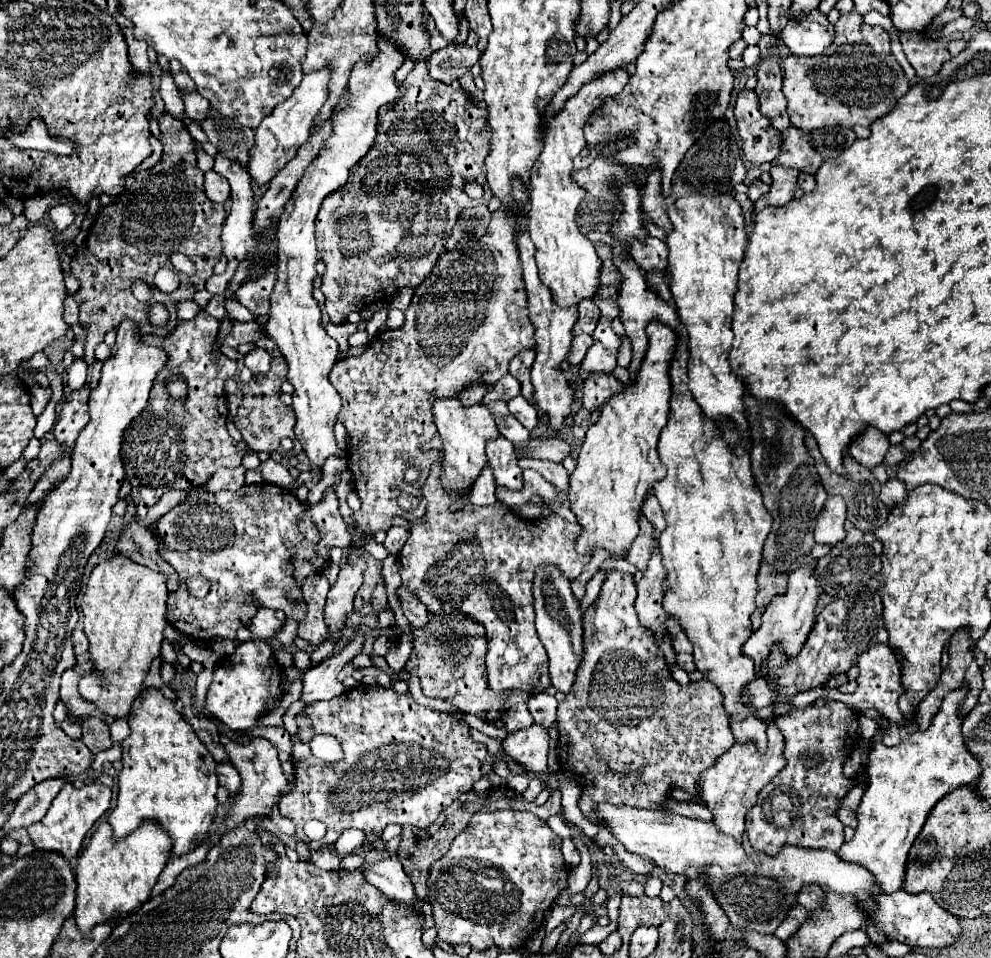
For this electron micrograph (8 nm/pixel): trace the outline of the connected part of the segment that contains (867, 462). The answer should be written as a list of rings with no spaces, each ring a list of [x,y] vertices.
[[[866,430],[856,442],[850,446],[850,454],[856,462],[860,462],[866,468],[876,468],[884,462],[884,454],[888,452],[890,442],[880,434],[880,430]]]

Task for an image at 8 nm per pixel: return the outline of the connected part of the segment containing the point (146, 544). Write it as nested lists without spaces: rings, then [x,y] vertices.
[[[130,496],[126,498],[128,502],[128,510],[124,514],[124,520],[126,520],[126,528],[122,530],[120,534],[120,540],[114,548],[114,554],[122,554],[126,556],[128,560],[136,562],[136,564],[142,564],[146,566],[146,560],[148,560],[148,568],[154,570],[154,572],[160,572],[166,576],[166,588],[168,590],[176,590],[176,584],[178,584],[178,574],[174,572],[174,568],[170,564],[166,564],[158,550],[156,550],[156,542],[152,538],[152,534],[148,532],[148,528],[140,526],[134,522],[134,506],[132,506],[132,500]]]

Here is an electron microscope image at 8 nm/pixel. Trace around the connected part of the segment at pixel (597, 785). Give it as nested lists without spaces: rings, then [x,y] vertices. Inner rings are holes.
[[[612,570],[606,574],[606,580],[602,584],[600,596],[596,598],[596,602],[588,608],[588,612],[584,614],[584,658],[580,662],[580,668],[576,670],[576,680],[572,690],[566,694],[566,698],[558,704],[558,718],[556,718],[556,726],[558,726],[558,742],[560,742],[560,766],[562,772],[566,772],[568,776],[578,774],[582,780],[582,796],[578,800],[578,806],[582,810],[582,814],[586,818],[592,818],[592,804],[596,802],[612,802],[612,804],[626,804],[626,806],[636,806],[636,808],[644,808],[644,810],[662,810],[660,802],[670,798],[670,790],[672,788],[684,788],[688,790],[692,796],[696,794],[692,790],[692,786],[696,786],[696,778],[700,776],[700,772],[704,772],[708,766],[712,766],[712,762],[716,762],[716,758],[720,754],[724,754],[732,744],[732,730],[730,730],[730,714],[724,710],[722,704],[722,692],[708,680],[700,680],[700,682],[690,682],[688,686],[680,686],[670,674],[668,674],[668,666],[664,664],[664,656],[658,648],[656,638],[652,638],[650,630],[644,630],[638,622],[638,614],[634,608],[634,600],[636,600],[636,584],[632,580],[630,574],[620,572],[620,570]]]

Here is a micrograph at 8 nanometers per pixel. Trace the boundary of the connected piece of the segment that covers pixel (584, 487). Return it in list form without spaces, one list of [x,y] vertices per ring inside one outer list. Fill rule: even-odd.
[[[652,322],[652,326],[648,326],[648,338],[650,348],[638,370],[636,382],[624,386],[618,396],[602,406],[598,422],[588,428],[576,458],[576,470],[570,474],[568,500],[570,510],[576,514],[582,528],[576,538],[576,550],[580,550],[582,556],[604,548],[610,558],[624,558],[640,530],[638,516],[642,514],[640,508],[648,492],[666,476],[656,444],[670,410],[672,390],[668,362],[674,356],[676,334],[660,322]]]

